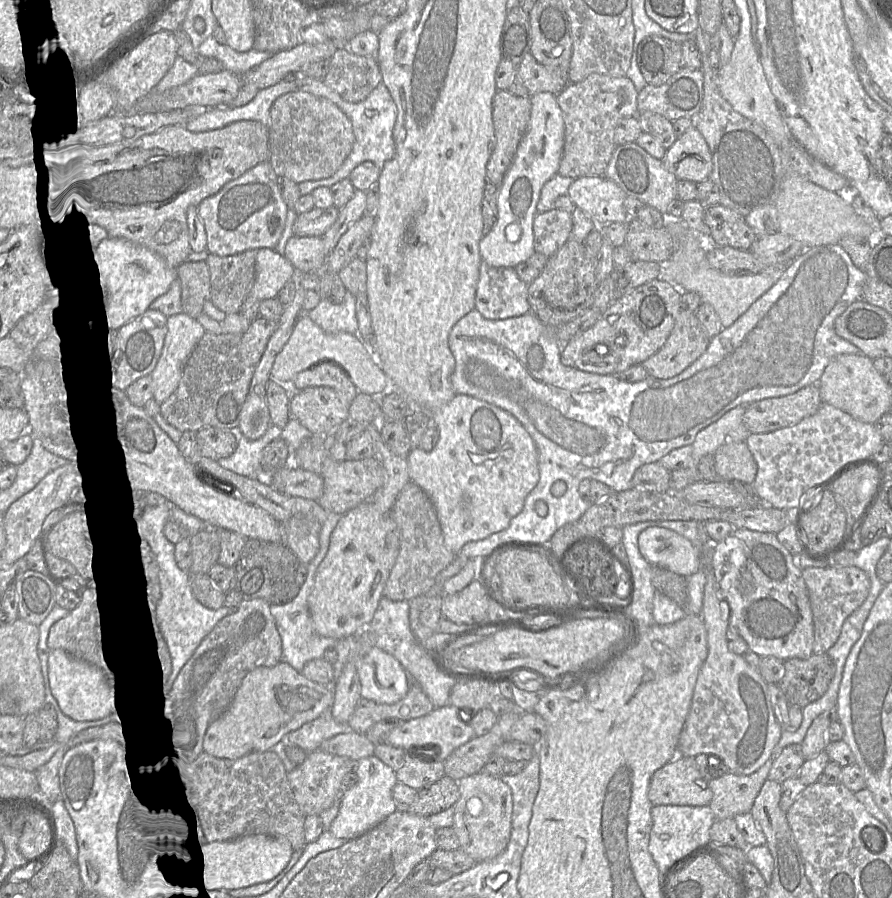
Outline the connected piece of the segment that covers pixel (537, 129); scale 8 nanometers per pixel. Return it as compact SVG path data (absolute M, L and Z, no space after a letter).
M541 92L529 96L528 126L499 186L497 221L479 243L482 261L490 266L514 268L535 253L533 220L538 213L537 204L545 183L558 174L564 147L564 120L556 95Z

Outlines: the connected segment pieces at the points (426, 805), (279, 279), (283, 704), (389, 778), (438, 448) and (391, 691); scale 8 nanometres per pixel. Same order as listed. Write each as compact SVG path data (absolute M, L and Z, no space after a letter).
M445 775L437 782L421 789L407 811L415 815L429 817L454 807L459 797L458 782Z
M260 248L256 255L255 280L250 294L259 301L278 297L285 284L295 278L296 269L272 248Z
M283 660L274 666L256 667L242 680L228 709L208 727L205 734L205 750L220 758L237 759L252 751L272 749L290 732L331 710L334 700L333 685L310 680Z
M372 755L357 761L355 774L357 781L342 792L339 812L329 829L334 836L345 839L363 835L398 809L393 798L393 788L398 780L396 772L389 765Z
M456 393L449 403L432 410L430 417L439 429L439 440L434 449L429 452L424 451L420 447L412 447L408 456L408 471L411 481L418 484L425 491L436 509L443 532L444 545L453 553L458 554L466 543L487 538L494 533L506 529L510 525L511 520L522 511L526 497L539 482L538 451L532 437L515 416L491 403L474 398L473 396Z
M375 646L356 659L362 698L394 704L408 693L412 678L390 653Z

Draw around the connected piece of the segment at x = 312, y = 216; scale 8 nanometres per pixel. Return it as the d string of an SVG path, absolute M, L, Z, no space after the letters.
M335 206L317 208L300 213L293 223L293 231L297 236L321 237L337 220L339 209Z

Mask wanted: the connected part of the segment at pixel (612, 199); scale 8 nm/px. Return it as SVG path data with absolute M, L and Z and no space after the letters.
M584 176L573 180L568 195L598 226L612 222L628 223L624 208L627 194L604 176Z

